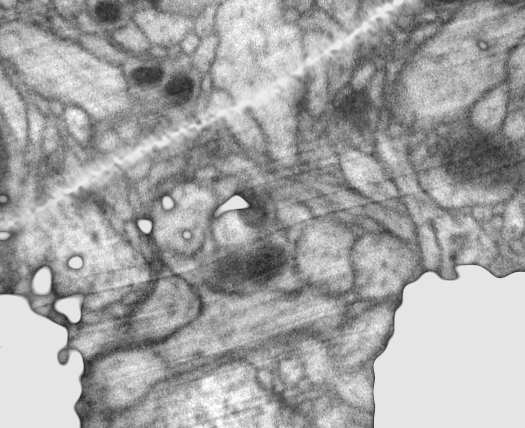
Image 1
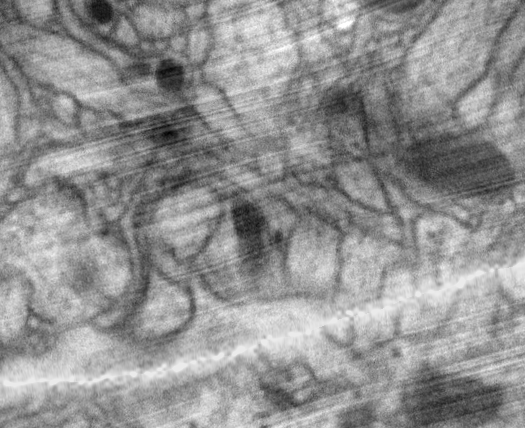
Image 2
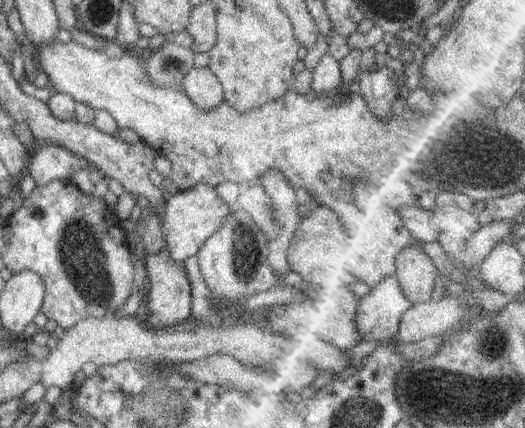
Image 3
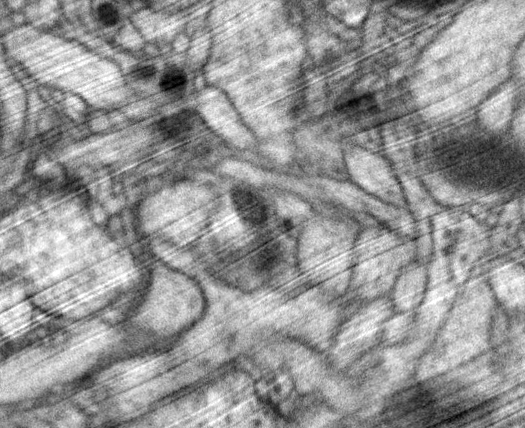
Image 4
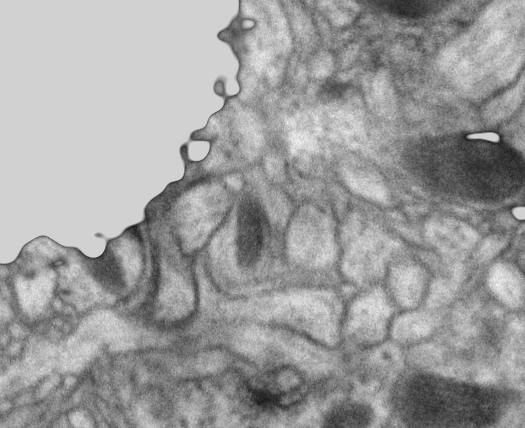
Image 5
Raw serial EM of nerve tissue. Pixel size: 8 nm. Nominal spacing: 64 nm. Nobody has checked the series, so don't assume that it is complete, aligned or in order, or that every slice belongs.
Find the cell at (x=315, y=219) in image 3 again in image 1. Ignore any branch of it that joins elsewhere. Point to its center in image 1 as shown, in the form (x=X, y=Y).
(x=323, y=253)

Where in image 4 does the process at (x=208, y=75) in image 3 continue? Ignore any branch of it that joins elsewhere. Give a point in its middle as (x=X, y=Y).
(x=213, y=109)

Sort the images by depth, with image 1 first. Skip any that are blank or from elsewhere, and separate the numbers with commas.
1, 4, 2, 5, 3

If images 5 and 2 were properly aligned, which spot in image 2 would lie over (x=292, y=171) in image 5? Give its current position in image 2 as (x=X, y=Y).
(x=291, y=178)

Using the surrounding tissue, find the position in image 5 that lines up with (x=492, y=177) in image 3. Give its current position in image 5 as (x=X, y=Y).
(x=491, y=190)

